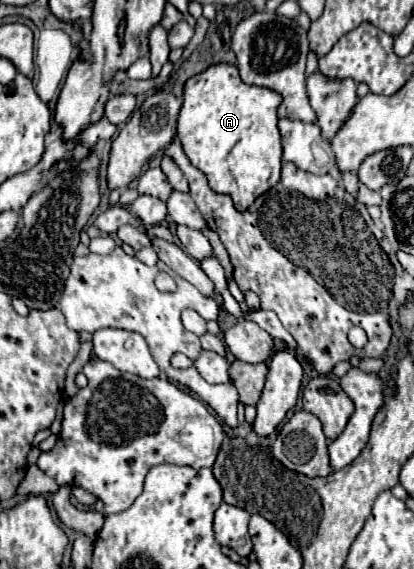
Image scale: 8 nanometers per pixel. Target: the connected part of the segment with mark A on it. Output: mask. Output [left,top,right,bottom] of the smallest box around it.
[177,64,281,212]

